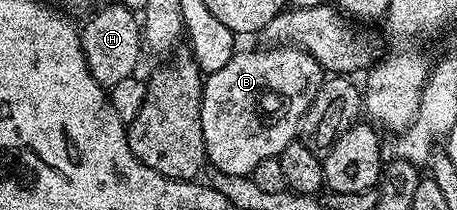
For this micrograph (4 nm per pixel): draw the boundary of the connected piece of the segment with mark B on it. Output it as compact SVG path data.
M263 46L260 52L236 51L231 61L203 81L201 134L205 134L207 164L225 174L250 177L261 162L278 158L281 150L298 137L301 118L305 110L309 110L309 102L313 102L324 79L325 69L304 48Z

